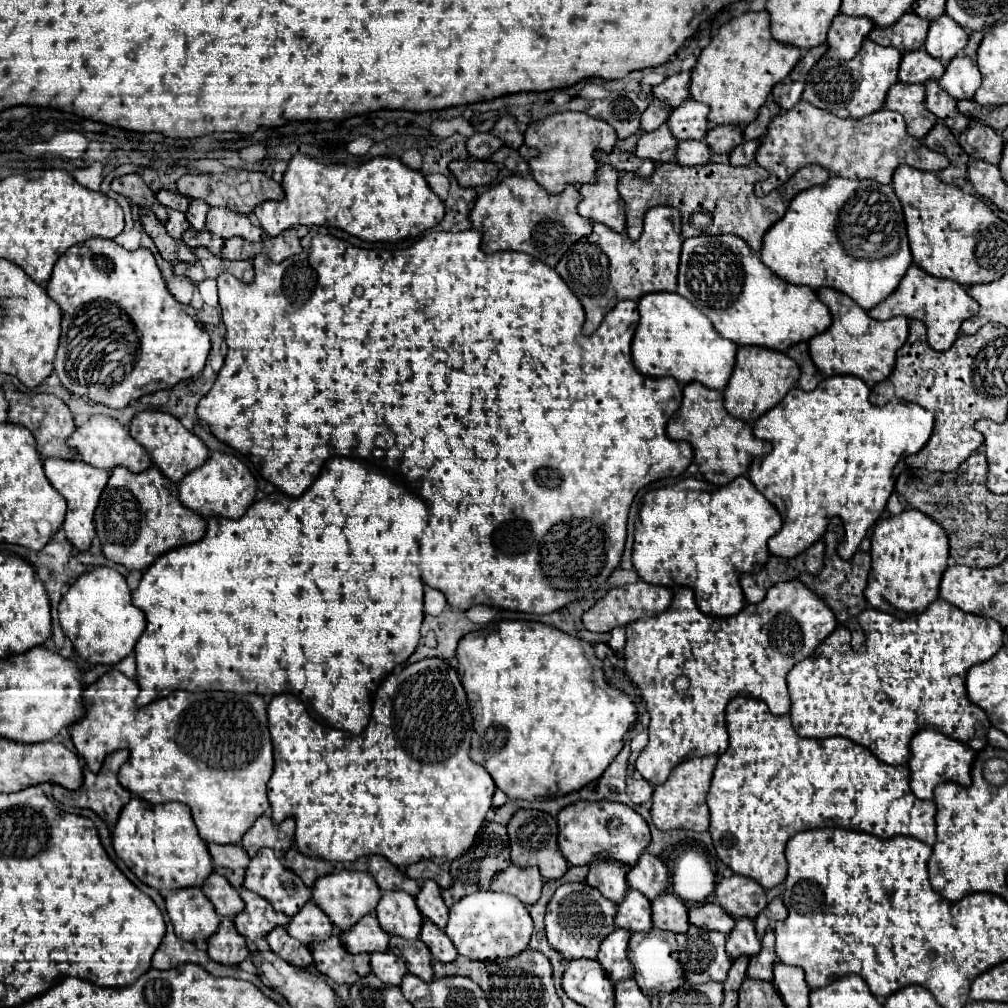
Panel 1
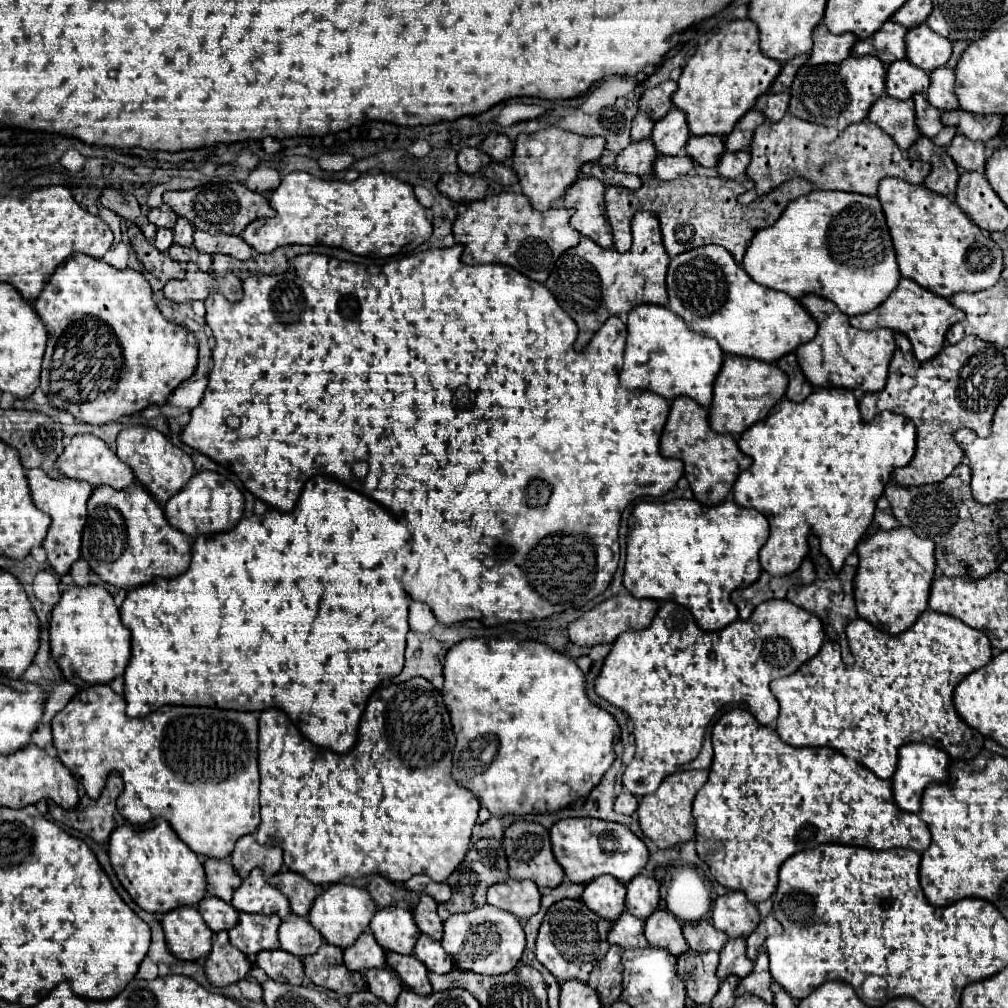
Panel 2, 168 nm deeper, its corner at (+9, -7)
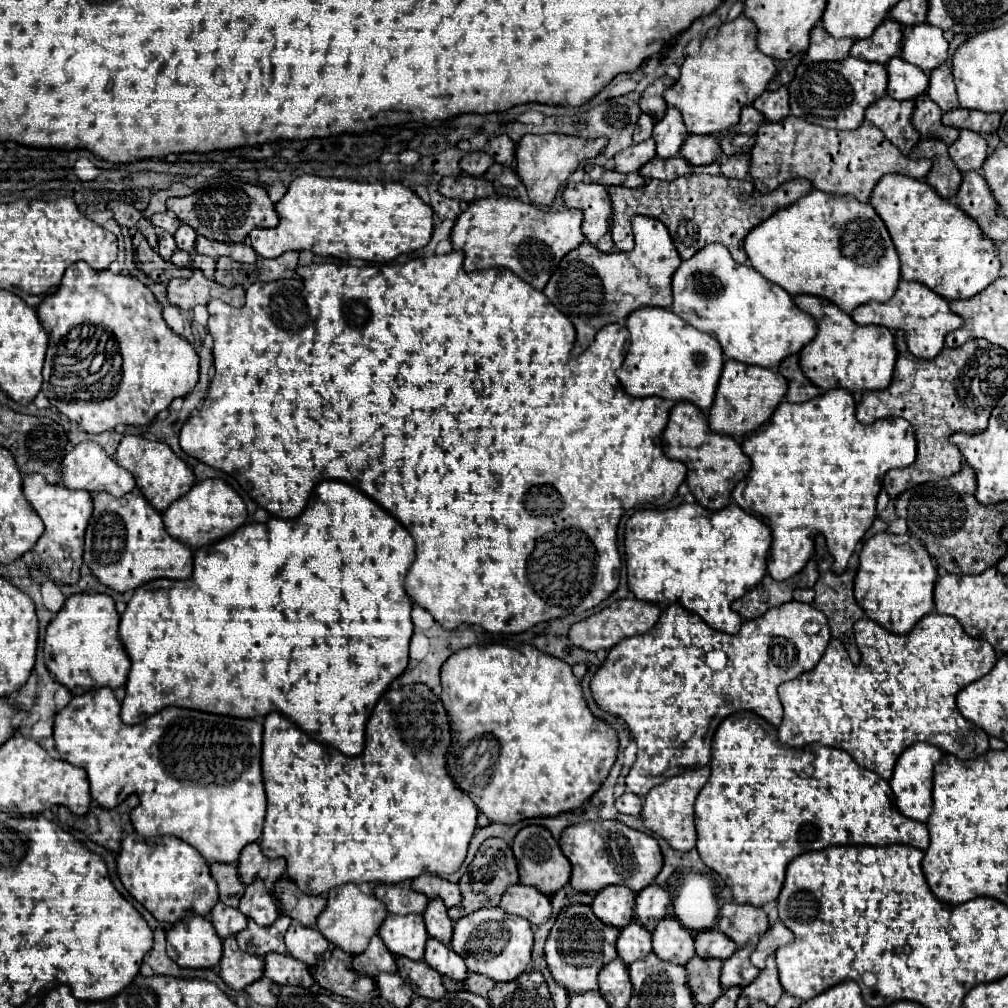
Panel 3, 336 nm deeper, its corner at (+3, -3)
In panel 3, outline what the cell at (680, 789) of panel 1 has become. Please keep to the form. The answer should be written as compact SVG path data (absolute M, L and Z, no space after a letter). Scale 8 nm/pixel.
M703 766L703 768L691 768L679 776L667 778L663 784L651 788L651 792L643 798L643 810L641 810L641 820L645 828L665 838L669 846L679 852L689 852L691 848L695 848L697 832L695 832L693 804L707 780L709 780L709 766Z

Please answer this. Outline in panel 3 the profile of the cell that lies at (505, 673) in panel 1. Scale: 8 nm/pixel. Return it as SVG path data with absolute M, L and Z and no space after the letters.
M469 646L447 658L441 668L441 700L451 720L449 774L491 822L515 824L523 818L557 816L579 808L597 792L617 760L617 732L589 710L571 666L535 646Z

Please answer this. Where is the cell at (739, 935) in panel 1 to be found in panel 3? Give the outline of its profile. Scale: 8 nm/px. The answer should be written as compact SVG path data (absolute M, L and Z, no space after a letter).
M739 948L735 952L735 956L731 956L731 960L723 962L721 968L721 986L723 988L731 988L731 986L747 986L755 980L755 976L759 974L759 970L749 962L751 956L751 948Z

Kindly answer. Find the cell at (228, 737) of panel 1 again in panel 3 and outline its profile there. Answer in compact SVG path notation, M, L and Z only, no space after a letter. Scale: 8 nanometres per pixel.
M95 688L89 690L81 696L73 696L73 700L57 712L55 716L55 730L53 730L53 738L55 738L55 748L61 756L61 760L73 764L73 766L81 766L83 770L87 770L87 778L91 784L91 796L93 800L103 806L103 808L115 808L119 802L123 802L131 792L137 792L139 796L139 806L133 808L133 826L135 832L141 834L143 838L151 838L151 836L163 836L163 834L171 834L171 836L179 836L183 842L191 844L193 848L197 848L205 860L211 862L237 862L243 846L247 846L249 842L257 842L261 838L263 832L263 820L265 820L267 800L265 794L265 786L263 786L263 776L261 776L261 736L263 736L263 724L251 718L233 718L233 716L221 716L221 714L209 714L209 712L199 712L199 710L187 710L187 708L163 708L161 712L157 712L155 716L147 718L145 722L139 724L123 724L121 716L121 704L115 698L111 688Z

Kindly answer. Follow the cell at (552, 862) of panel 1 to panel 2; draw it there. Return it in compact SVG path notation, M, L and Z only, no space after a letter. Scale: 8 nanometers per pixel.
M515 822L505 830L503 848L509 862L509 876L513 880L533 880L539 888L557 888L565 874L561 864L555 860L549 842L549 830L535 822Z

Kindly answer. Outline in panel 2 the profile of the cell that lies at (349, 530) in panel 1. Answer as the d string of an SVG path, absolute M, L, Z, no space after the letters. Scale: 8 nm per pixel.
M329 476L309 478L293 512L277 512L269 508L263 516L243 518L231 532L221 532L217 536L199 536L193 544L191 566L185 574L177 578L157 578L149 584L129 590L123 606L119 608L121 622L131 632L131 660L123 674L123 698L127 702L127 716L143 718L165 704L209 706L241 712L263 712L269 708L279 708L293 720L293 724L297 724L299 732L313 744L329 748L337 754L349 752L357 742L359 720L365 712L369 696L385 678L393 678L403 670L405 636L409 632L409 596L401 586L401 576L405 572L405 556L409 552L411 532L405 524L399 524L393 514L381 508L381 504L361 496L355 490L345 488L341 482Z

